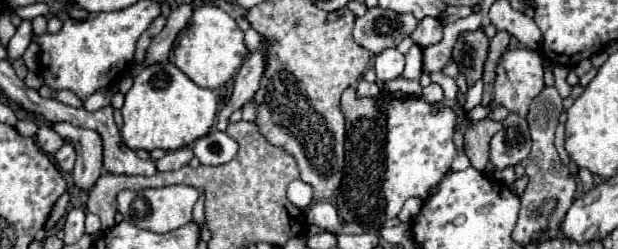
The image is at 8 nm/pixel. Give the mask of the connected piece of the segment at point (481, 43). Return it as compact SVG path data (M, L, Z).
M478 28L474 32L462 32L454 46L454 60L462 74L466 74L468 84L474 84L482 76L482 66L488 54L488 38Z

